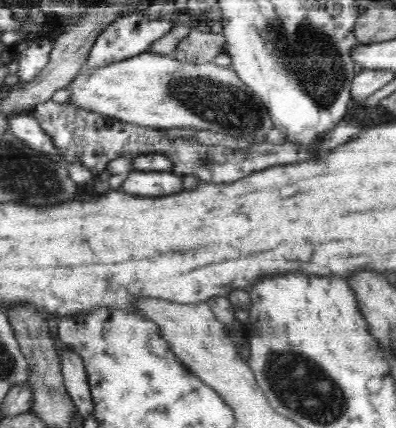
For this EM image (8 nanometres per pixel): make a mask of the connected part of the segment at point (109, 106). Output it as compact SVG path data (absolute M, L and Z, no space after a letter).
M148 51L140 55L135 55L134 57L123 59L120 62L102 63L101 65L102 66L90 66L90 68L82 67L80 69L80 74L75 76L74 80L68 84L68 88L70 90L69 102L71 104L78 105L78 107L94 111L95 113L106 115L107 117L114 117L123 120L124 122L134 123L138 126L161 127L166 130L174 127L195 128L199 131L208 130L210 132L215 132L222 136L244 138L246 141L250 141L251 138L256 137L257 143L264 143L267 140L266 136L268 136L268 130L272 130L272 128L275 127L266 105L262 102L262 99L260 99L254 91L250 90L250 88L242 82L231 67L217 66L213 61L202 63L182 62L180 59L174 59L160 54L152 54Z

